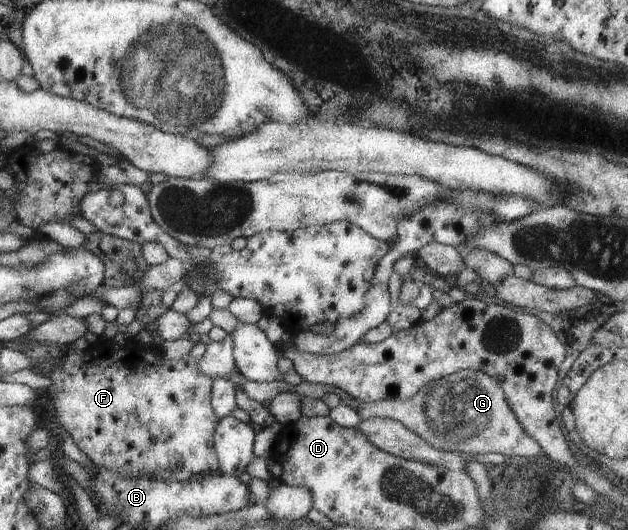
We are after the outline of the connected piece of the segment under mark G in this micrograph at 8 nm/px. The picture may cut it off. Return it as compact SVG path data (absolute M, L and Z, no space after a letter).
M458 370L429 381L406 399L396 397L379 402L356 400L353 410L361 420L378 416L399 421L437 450L466 452L471 456L486 452L524 457L543 453L536 440L525 434L507 404L500 384L480 370Z

